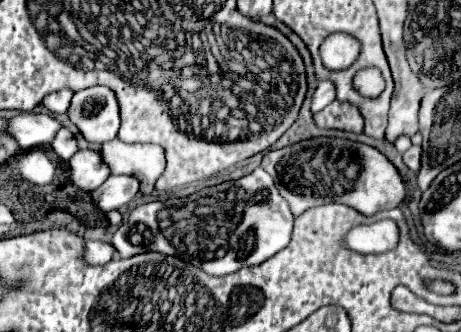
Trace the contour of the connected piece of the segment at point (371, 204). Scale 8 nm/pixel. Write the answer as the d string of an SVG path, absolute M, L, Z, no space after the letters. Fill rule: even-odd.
M320 136L320 138L310 138L310 140L290 144L290 146L280 148L280 150L270 150L262 158L262 168L274 178L274 184L276 184L278 192L290 204L294 216L300 216L308 208L322 206L322 204L332 204L332 202L352 206L358 212L362 212L366 216L372 216L380 210L398 208L406 200L406 184L404 184L404 178L400 176L398 168L374 146L368 146L368 144L362 144L362 142L352 142L352 140L346 140L346 138Z

